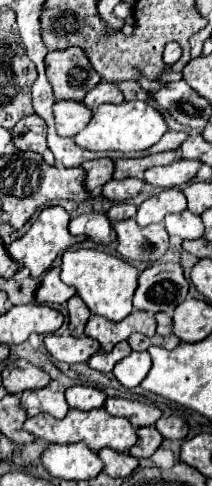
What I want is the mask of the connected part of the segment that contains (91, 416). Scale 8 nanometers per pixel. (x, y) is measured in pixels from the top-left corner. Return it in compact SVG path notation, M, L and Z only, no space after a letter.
M70 408L62 420L50 416L50 414L38 414L34 418L28 418L24 428L34 436L44 438L46 442L64 442L64 444L84 442L92 452L98 452L102 448L114 448L116 452L128 452L138 440L134 426L126 418L114 418L104 408L88 410L88 412Z

